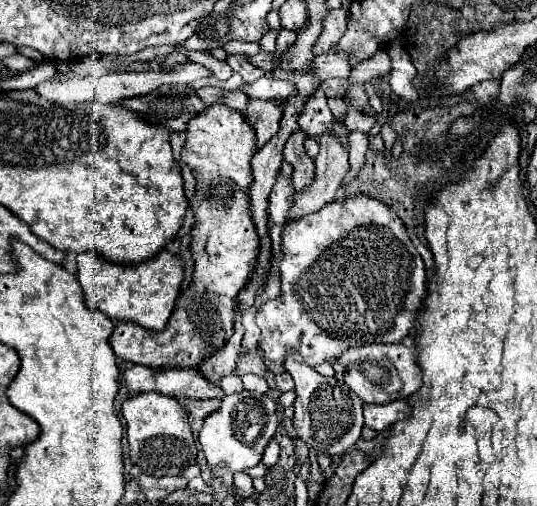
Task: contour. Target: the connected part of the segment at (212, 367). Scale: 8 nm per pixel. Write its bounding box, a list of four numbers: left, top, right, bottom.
[199,308,243,386]

